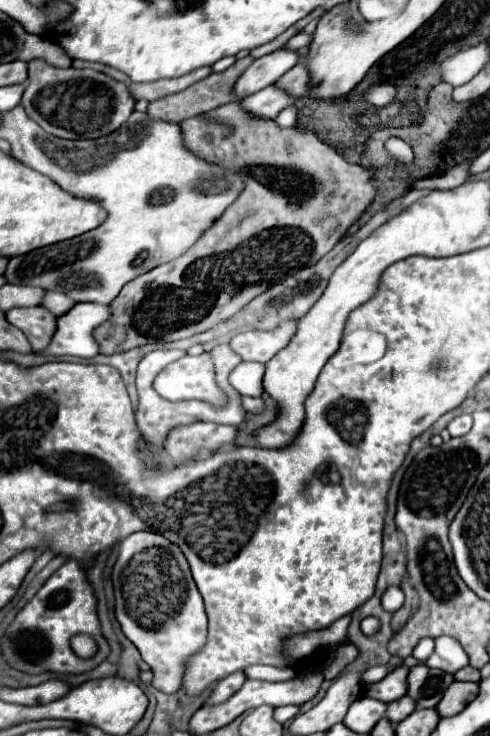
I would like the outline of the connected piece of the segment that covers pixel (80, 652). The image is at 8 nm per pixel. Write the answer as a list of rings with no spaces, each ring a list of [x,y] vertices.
[[[76,635],[76,639],[72,641],[72,651],[78,657],[92,657],[98,651],[98,645],[90,635]]]

